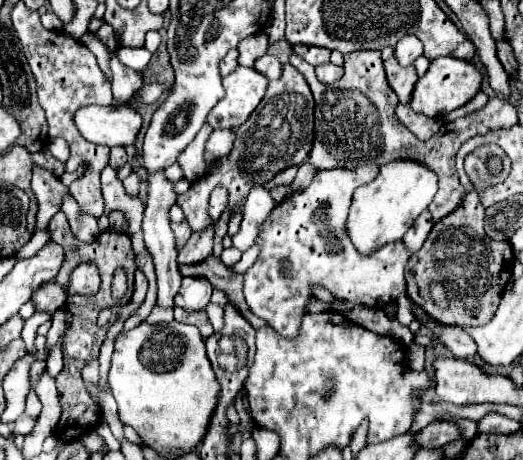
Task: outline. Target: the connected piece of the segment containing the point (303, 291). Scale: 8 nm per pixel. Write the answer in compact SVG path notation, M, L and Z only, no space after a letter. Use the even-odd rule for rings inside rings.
M361 165L357 169L331 169L331 171L317 171L311 185L303 191L297 191L277 203L269 217L263 221L259 235L255 243L261 247L261 253L253 267L249 267L243 273L243 295L249 305L249 309L263 321L267 321L269 327L273 327L281 337L295 339L299 335L301 319L307 313L307 301L313 297L313 285L325 287L335 297L351 303L351 305L365 305L373 309L381 309L387 303L393 303L401 293L405 293L405 265L409 261L409 255L405 253L403 241L397 241L393 245L385 245L385 249L373 253L373 257L361 257L357 249L353 249L353 243L349 237L345 237L345 217L349 213L351 195L359 185L365 185L373 181L379 173L377 165ZM283 261L289 261L289 267L283 269Z

